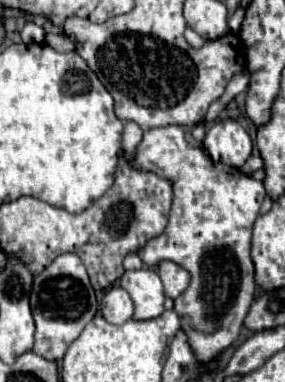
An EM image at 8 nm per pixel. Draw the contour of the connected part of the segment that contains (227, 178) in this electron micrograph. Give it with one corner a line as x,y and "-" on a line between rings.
163,126
163,128
147,130
135,150
135,158
129,164
135,170
153,172
159,178
165,178
173,184
173,206
171,206
167,228
159,236
151,238
145,246
141,246
137,254
149,268
157,268
159,262
171,260
191,274
189,288
175,300
175,312
179,314
181,320
189,322
189,326
195,332
213,334
217,332
215,328
225,330
225,338
217,338
215,354
201,354
203,358
197,358
201,366
209,366
211,360
219,356
217,352
229,348
237,340
243,326
243,318
255,296
255,278
253,278
255,268
251,260
251,228
255,218
259,216
261,202
267,194
265,186
261,180
255,180
253,176
243,174
239,168
213,164
213,160
209,160
209,156
205,154
203,146
193,146
187,142
181,126

